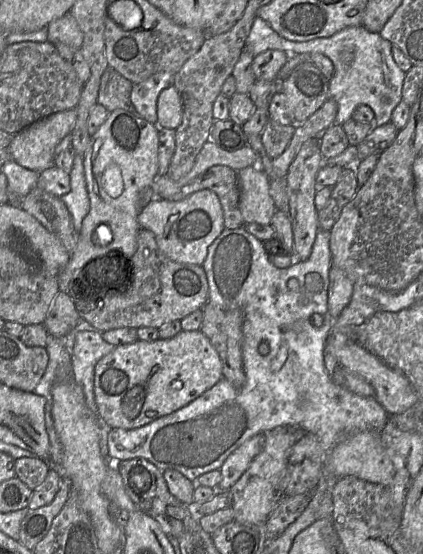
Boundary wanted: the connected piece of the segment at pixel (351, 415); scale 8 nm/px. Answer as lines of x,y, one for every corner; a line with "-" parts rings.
245,227
237,229
224,229
222,233
211,243
208,248
208,253
204,263
202,264
209,286
208,301
215,304
222,309
241,308
245,313
243,323
243,344
242,356
243,365
246,375
245,384
241,388
235,387
226,378
219,380
212,388
205,391
194,401
184,406
183,408
163,417
160,417
153,422
136,429
110,429
107,437
108,455
117,462
122,462
134,458
143,458
155,465
161,471
173,470
178,471
188,480
193,482
199,476
213,470
218,470
226,458
235,451
240,445
251,437
258,434
265,434
278,426
295,426
300,427
306,433
315,434
327,455
329,451
343,438
361,431
380,431
386,425
388,414
384,407
371,396
363,396
356,394
346,388
343,388
333,382
329,376
324,364
324,348
327,338
332,331
332,321
328,316
328,284
329,271
332,266
332,257
330,251
330,232
319,229
317,231
316,239
312,247
312,252
307,260
295,260
292,266
286,269
279,269
275,267
269,259
263,242
250,234

